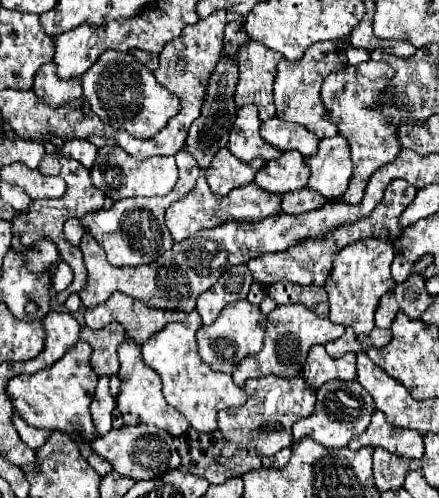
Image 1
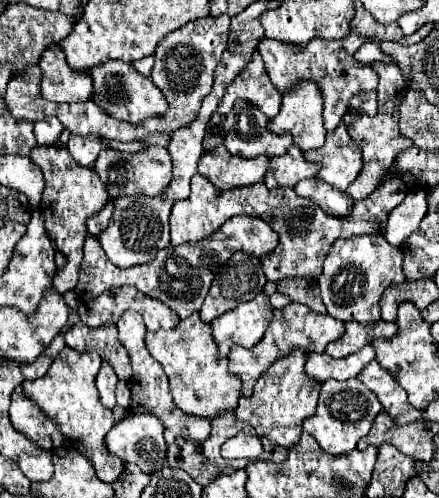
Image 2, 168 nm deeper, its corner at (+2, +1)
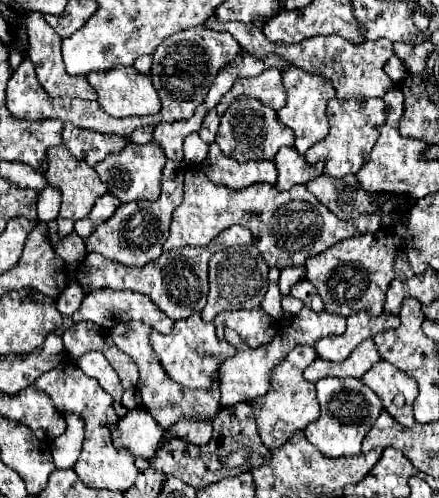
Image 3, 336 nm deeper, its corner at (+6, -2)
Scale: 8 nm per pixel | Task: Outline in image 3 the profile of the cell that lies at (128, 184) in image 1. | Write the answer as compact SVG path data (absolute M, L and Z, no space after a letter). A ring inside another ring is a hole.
M151 141L147 145L127 145L121 153L107 155L101 163L95 165L101 181L109 187L113 195L117 195L123 203L129 201L139 201L139 199L149 199L155 201L159 199L161 191L161 171L165 167L165 153L163 147L157 141Z

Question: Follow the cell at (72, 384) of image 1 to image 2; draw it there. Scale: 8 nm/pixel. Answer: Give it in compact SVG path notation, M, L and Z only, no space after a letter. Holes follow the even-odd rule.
M65 346L53 360L45 376L37 380L25 380L21 388L25 396L29 396L29 400L33 400L49 416L49 420L53 420L59 426L63 440L65 442L73 440L77 450L85 452L85 456L93 460L97 476L103 482L113 482L123 472L123 462L117 456L109 454L105 448L105 435L115 425L115 420L112 410L103 408L103 404L99 402L99 394L95 388L95 376L99 368L101 368L101 356L97 352L93 350L77 352Z

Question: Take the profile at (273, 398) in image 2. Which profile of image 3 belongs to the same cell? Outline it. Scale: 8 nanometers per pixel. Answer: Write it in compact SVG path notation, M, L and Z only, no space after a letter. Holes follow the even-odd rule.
M297 345L283 363L279 363L271 371L271 389L263 397L263 401L253 401L253 411L257 417L257 431L259 437L263 439L265 447L277 449L289 441L289 437L295 431L305 429L309 423L313 423L319 417L319 403L315 397L315 385L303 379L305 367L317 359L315 347L305 347Z

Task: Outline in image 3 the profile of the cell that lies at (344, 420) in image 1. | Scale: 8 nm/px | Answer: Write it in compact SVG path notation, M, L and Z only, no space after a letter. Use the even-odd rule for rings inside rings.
M327 377L317 381L317 399L321 405L321 417L315 423L307 425L305 429L307 441L313 443L325 457L359 455L363 437L373 427L375 419L383 409L379 397L369 387L365 387L359 379Z

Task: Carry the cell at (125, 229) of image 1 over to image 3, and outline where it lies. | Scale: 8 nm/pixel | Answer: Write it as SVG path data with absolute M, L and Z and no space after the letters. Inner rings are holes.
M167 161L163 169L161 197L157 201L133 201L119 205L119 209L105 223L97 225L97 229L93 229L93 233L85 239L87 253L101 253L103 257L109 257L117 263L135 267L143 267L155 261L161 255L161 247L169 235L171 215L175 207L179 207L183 201L183 175L185 175L183 163Z

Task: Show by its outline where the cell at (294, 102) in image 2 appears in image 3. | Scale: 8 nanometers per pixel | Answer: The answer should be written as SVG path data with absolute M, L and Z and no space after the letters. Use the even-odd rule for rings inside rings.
M289 67L283 73L283 85L287 89L287 105L283 109L279 109L277 115L279 115L279 121L283 125L293 129L297 153L305 155L305 151L313 143L325 139L325 135L329 133L329 123L327 123L325 107L327 107L327 101L335 97L335 91L333 91L333 85L329 83L329 79L325 79L321 75L307 73L303 69L299 69L299 67Z

